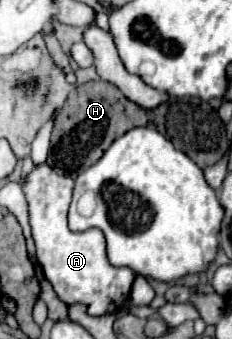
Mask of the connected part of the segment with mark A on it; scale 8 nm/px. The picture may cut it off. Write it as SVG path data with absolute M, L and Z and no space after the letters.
M48 163L34 165L32 171L20 181L28 201L28 217L32 237L36 243L36 259L44 269L46 279L52 283L58 297L66 303L88 305L90 315L118 313L130 293L136 273L128 267L114 267L106 255L106 241L100 229L86 233L72 233L68 229L68 207L72 201L74 181L66 175L58 175Z

